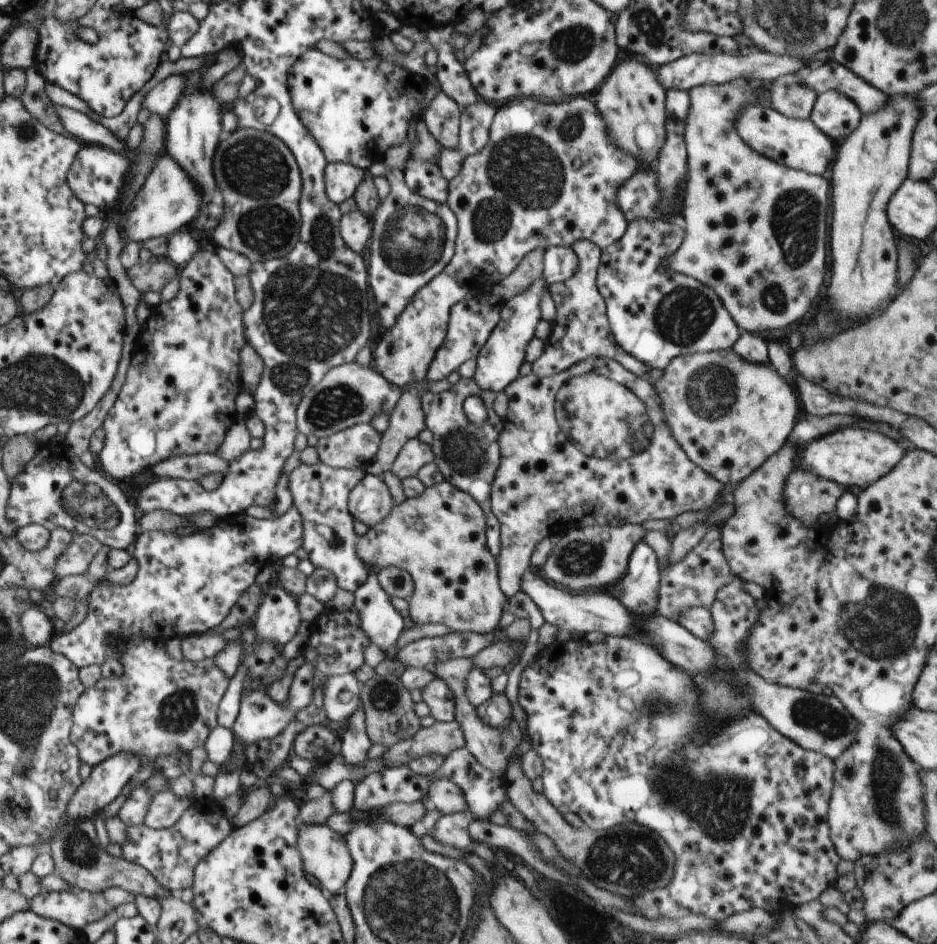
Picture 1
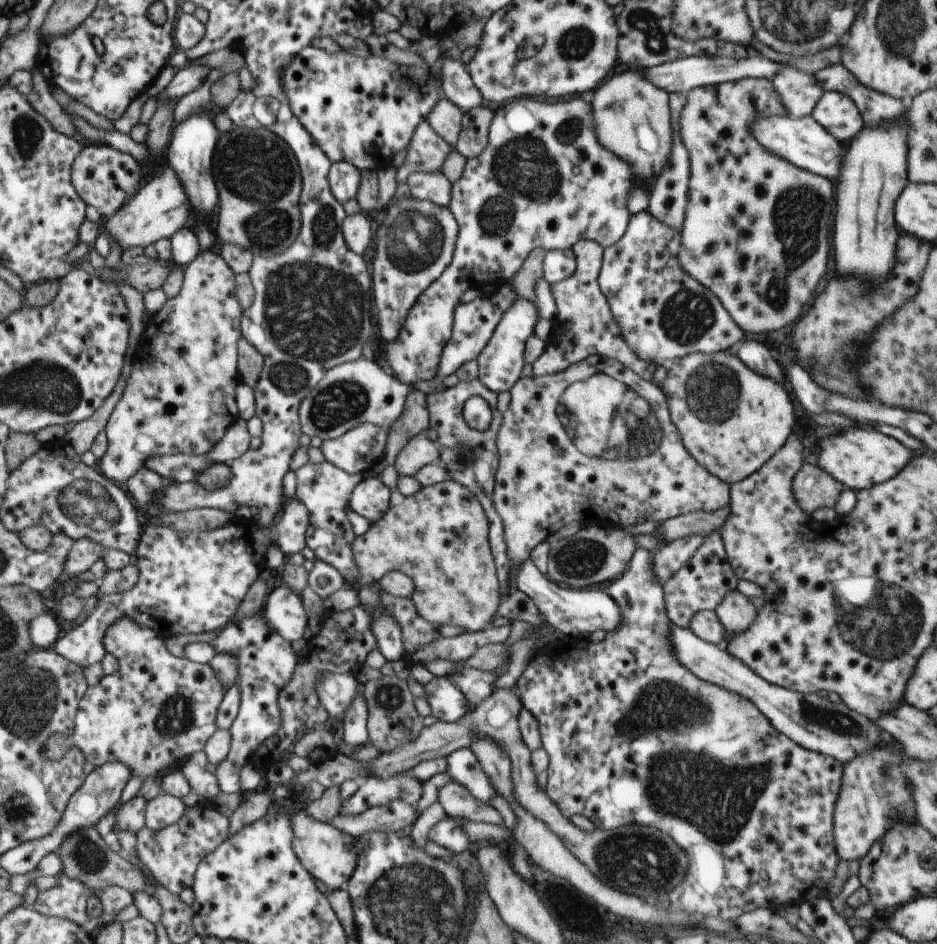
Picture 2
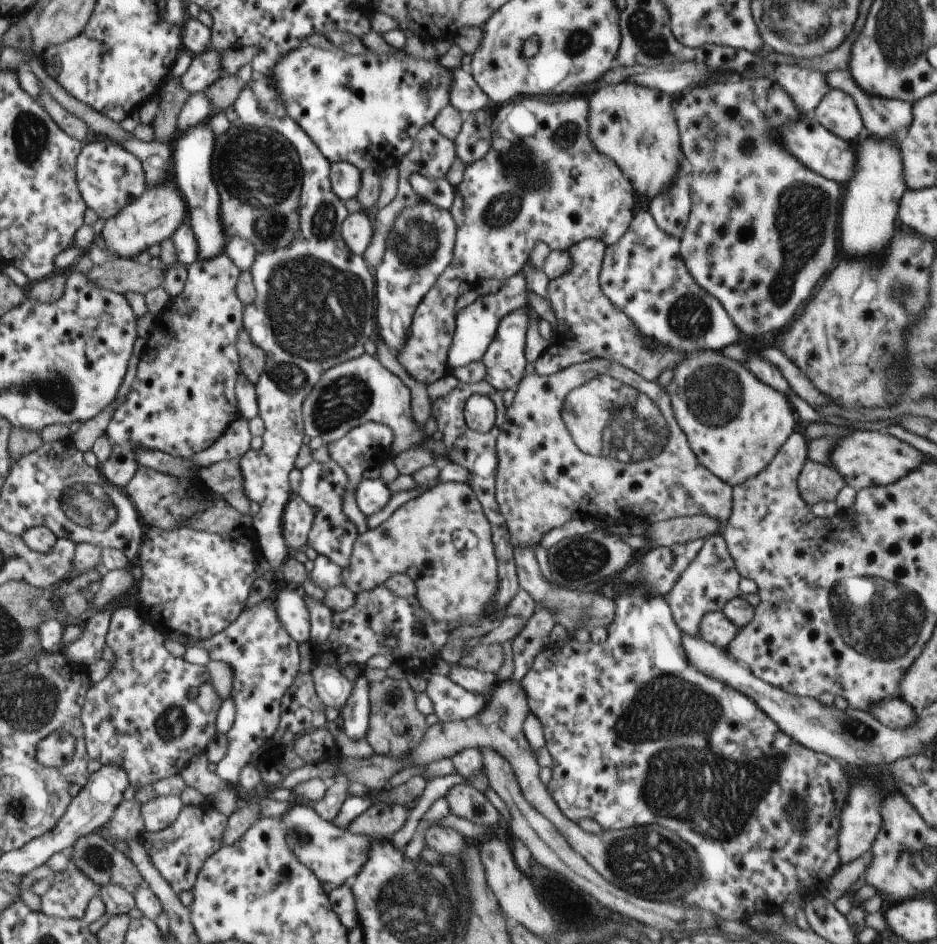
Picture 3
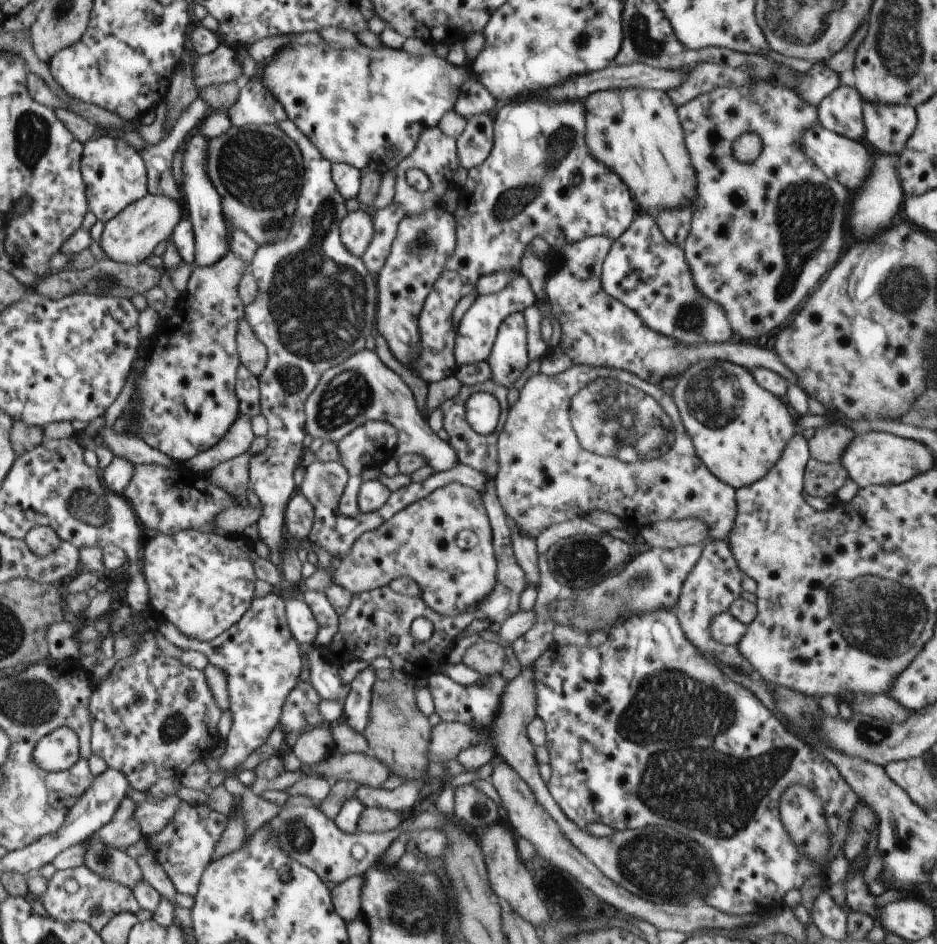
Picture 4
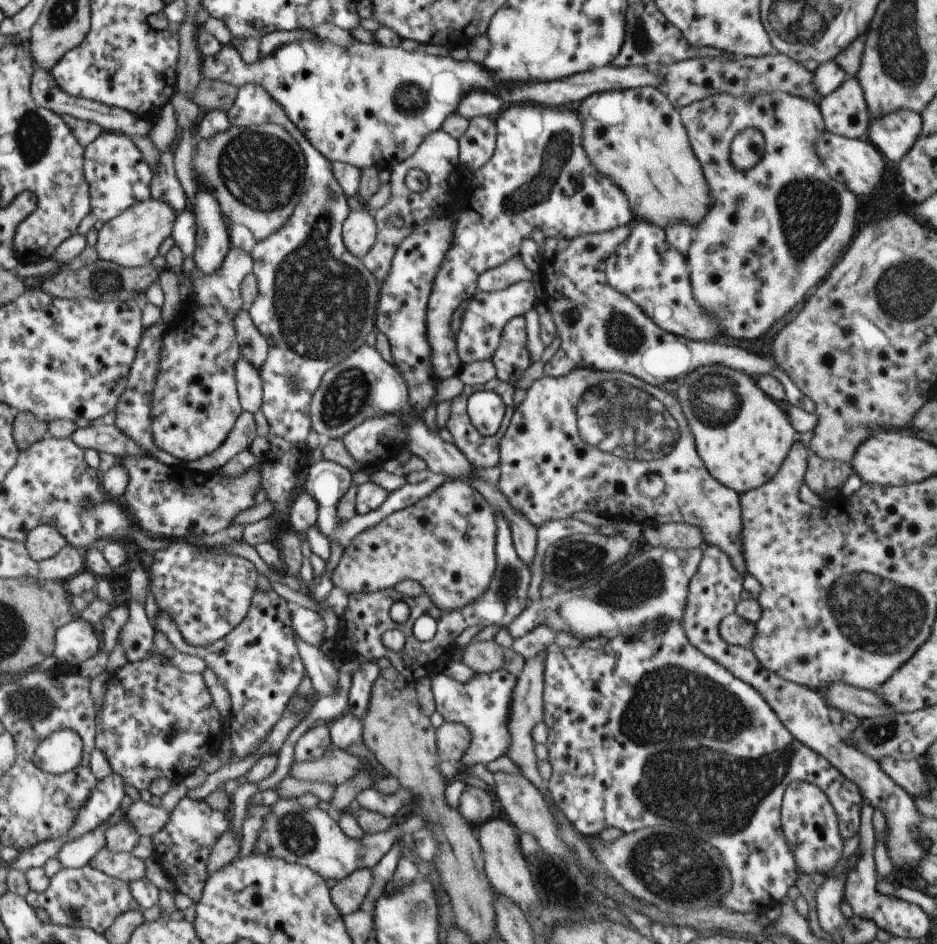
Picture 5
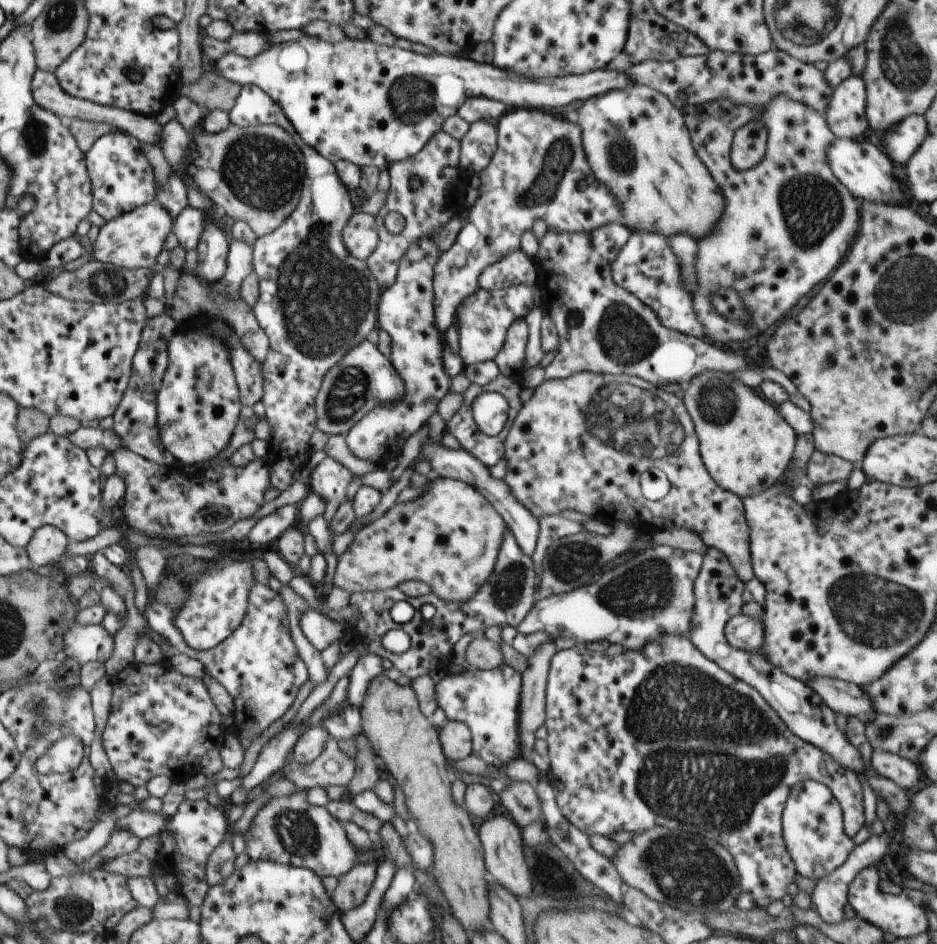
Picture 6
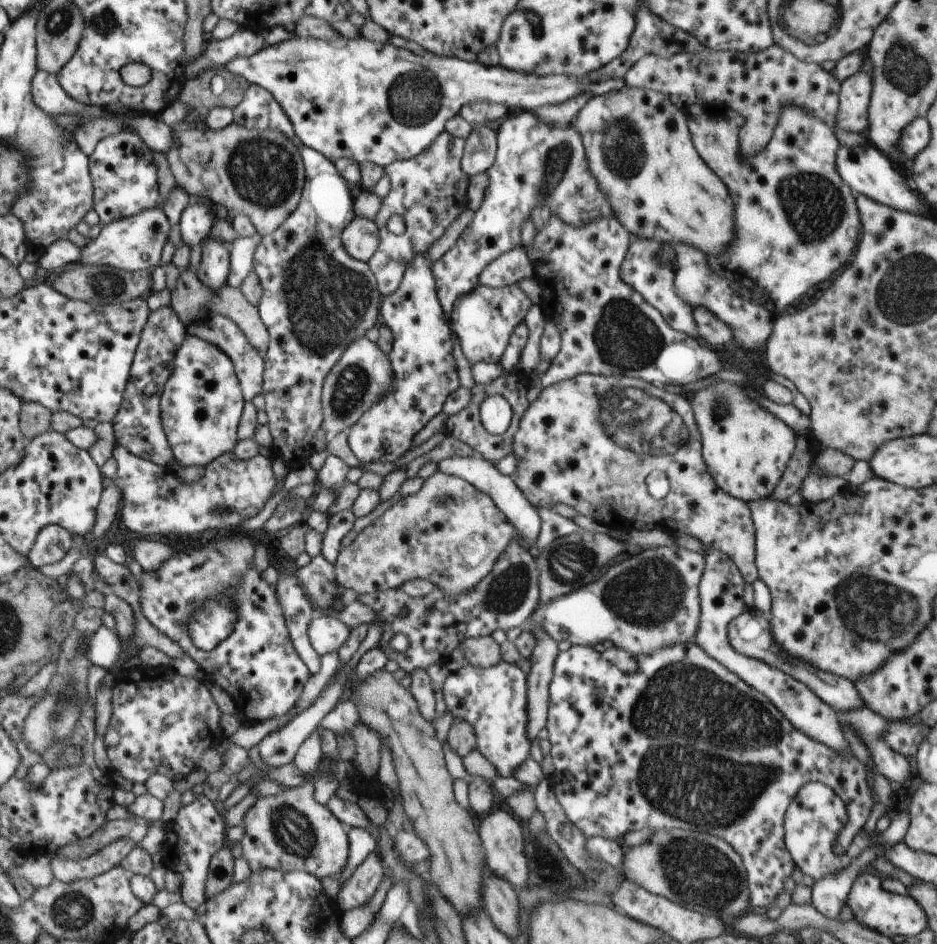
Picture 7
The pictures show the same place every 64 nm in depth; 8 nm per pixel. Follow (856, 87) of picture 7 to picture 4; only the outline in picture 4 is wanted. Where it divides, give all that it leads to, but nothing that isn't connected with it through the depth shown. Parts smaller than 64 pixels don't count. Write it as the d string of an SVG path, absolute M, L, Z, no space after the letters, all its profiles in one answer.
M840 85L817 106L820 124L826 130L840 136L864 141L862 137L864 133L866 134L862 108L864 101L856 86Z

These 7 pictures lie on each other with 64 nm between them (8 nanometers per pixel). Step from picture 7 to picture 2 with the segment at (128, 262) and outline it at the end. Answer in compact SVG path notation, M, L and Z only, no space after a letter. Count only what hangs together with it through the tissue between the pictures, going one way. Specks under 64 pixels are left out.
M163 165L154 171L146 186L138 190L138 198L134 197L128 205L123 206L112 218L106 221L109 240L120 245L123 251L134 247L145 248L148 244L156 244L163 238L172 238L190 216L190 206L185 186L182 186L177 171L173 167Z

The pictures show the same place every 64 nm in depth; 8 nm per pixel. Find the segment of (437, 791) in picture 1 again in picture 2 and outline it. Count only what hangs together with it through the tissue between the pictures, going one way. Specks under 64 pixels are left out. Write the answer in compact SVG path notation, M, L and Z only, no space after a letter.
M454 781L438 790L438 802L448 817L502 826L502 815L491 804L479 804L466 786Z

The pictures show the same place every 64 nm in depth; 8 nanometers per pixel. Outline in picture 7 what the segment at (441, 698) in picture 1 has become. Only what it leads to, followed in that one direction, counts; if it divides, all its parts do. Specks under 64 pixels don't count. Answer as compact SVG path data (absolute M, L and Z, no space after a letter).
M501 659L490 668L468 664L451 672L441 686L448 712L454 719L462 718L474 728L476 749L488 758L498 777L513 777L514 770L531 757L531 741L526 732L526 679L527 676L516 664Z

